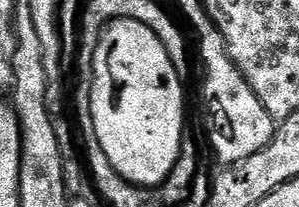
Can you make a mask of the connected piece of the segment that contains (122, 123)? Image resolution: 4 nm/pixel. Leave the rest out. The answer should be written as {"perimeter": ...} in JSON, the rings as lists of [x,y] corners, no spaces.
{"perimeter":[[[114,19],[112,23],[107,25],[99,39],[97,53],[93,57],[91,116],[93,117],[93,125],[97,129],[97,141],[101,141],[101,149],[105,149],[105,157],[109,157],[109,165],[113,165],[113,169],[117,169],[117,173],[121,173],[121,177],[125,177],[125,181],[135,184],[136,187],[148,189],[159,187],[171,176],[177,165],[185,138],[185,132],[183,132],[183,82],[184,80],[177,73],[169,53],[165,53],[165,45],[161,45],[157,33],[153,33],[153,29],[149,29],[149,25],[141,25],[141,21],[136,19]]]}

